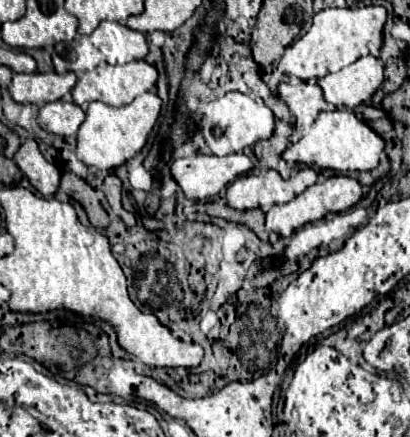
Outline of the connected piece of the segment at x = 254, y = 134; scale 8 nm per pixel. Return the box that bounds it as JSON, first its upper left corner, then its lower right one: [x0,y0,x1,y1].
[201,91,275,155]

